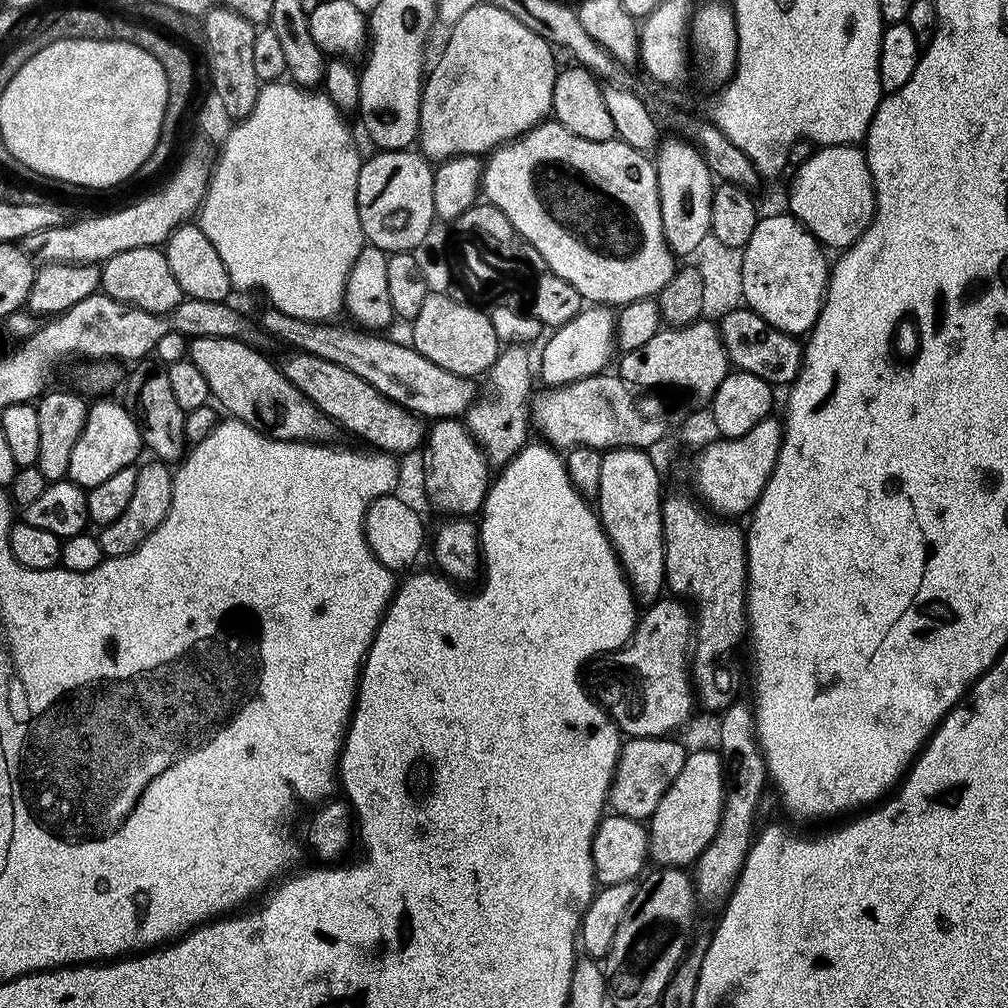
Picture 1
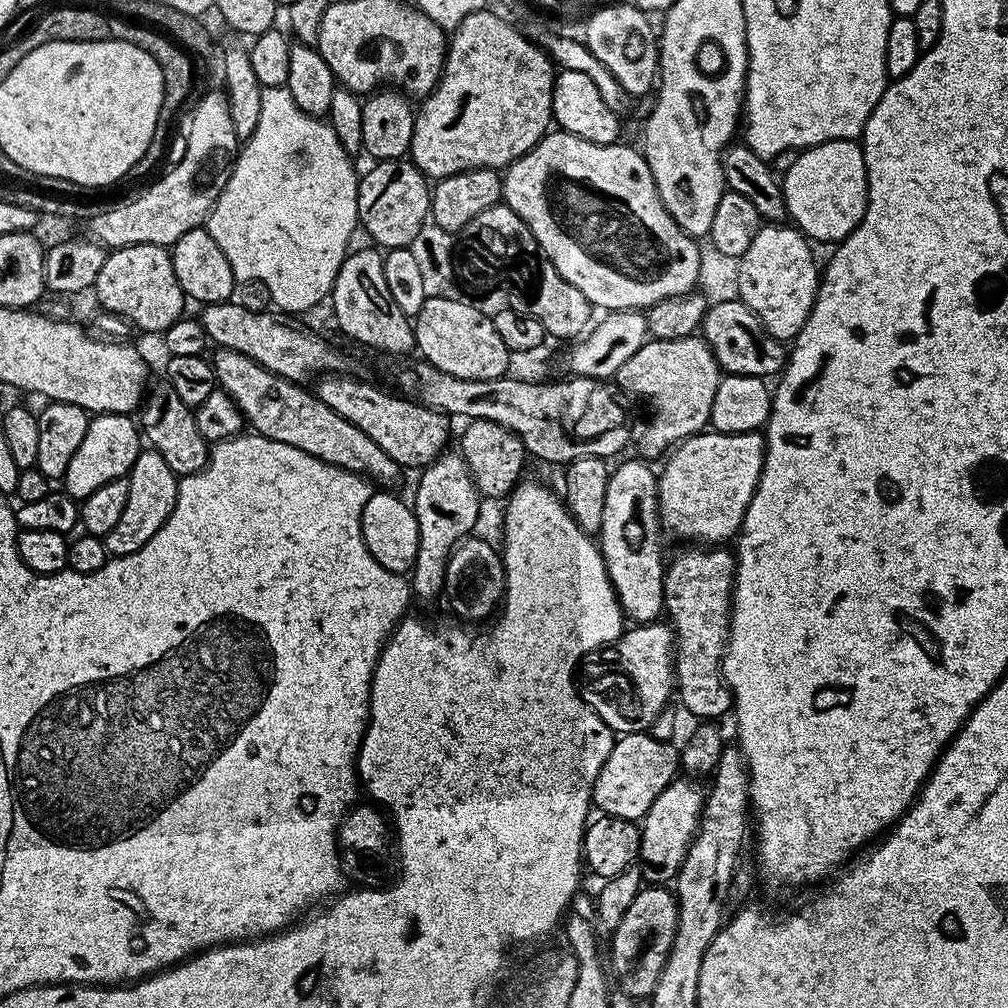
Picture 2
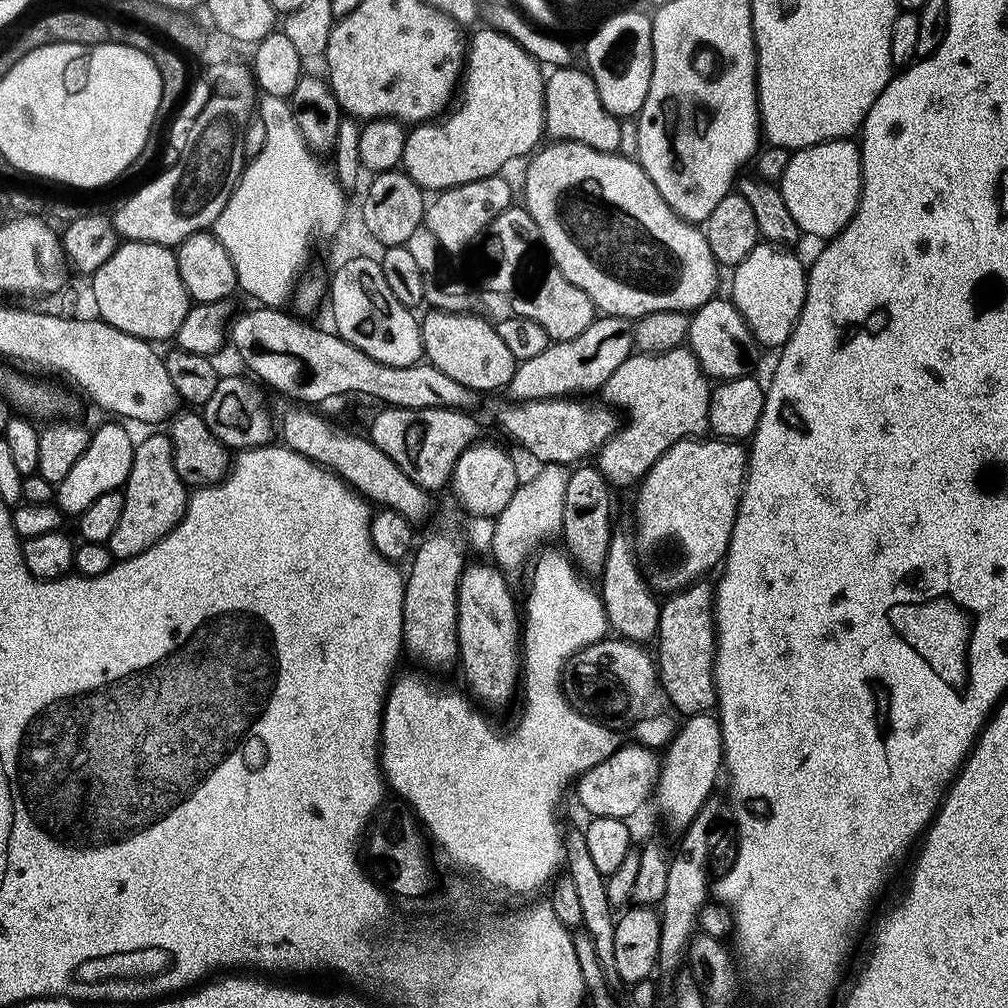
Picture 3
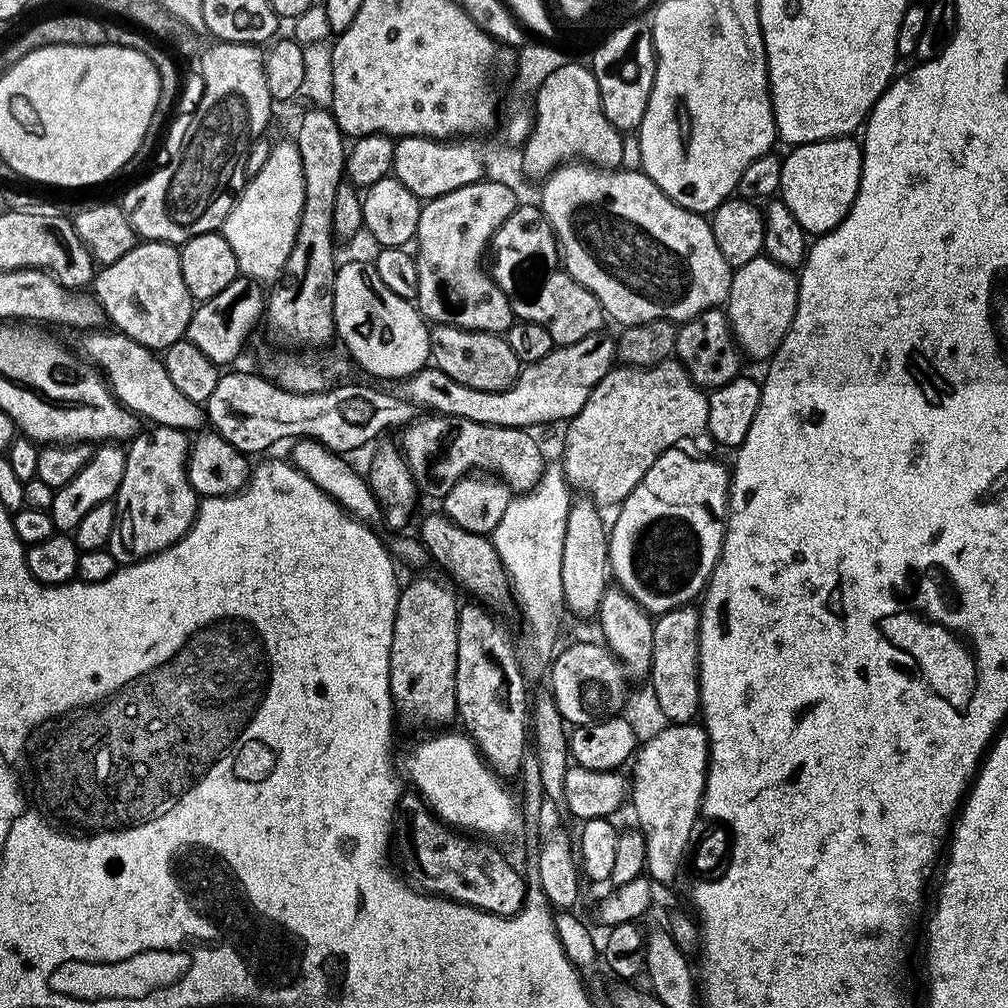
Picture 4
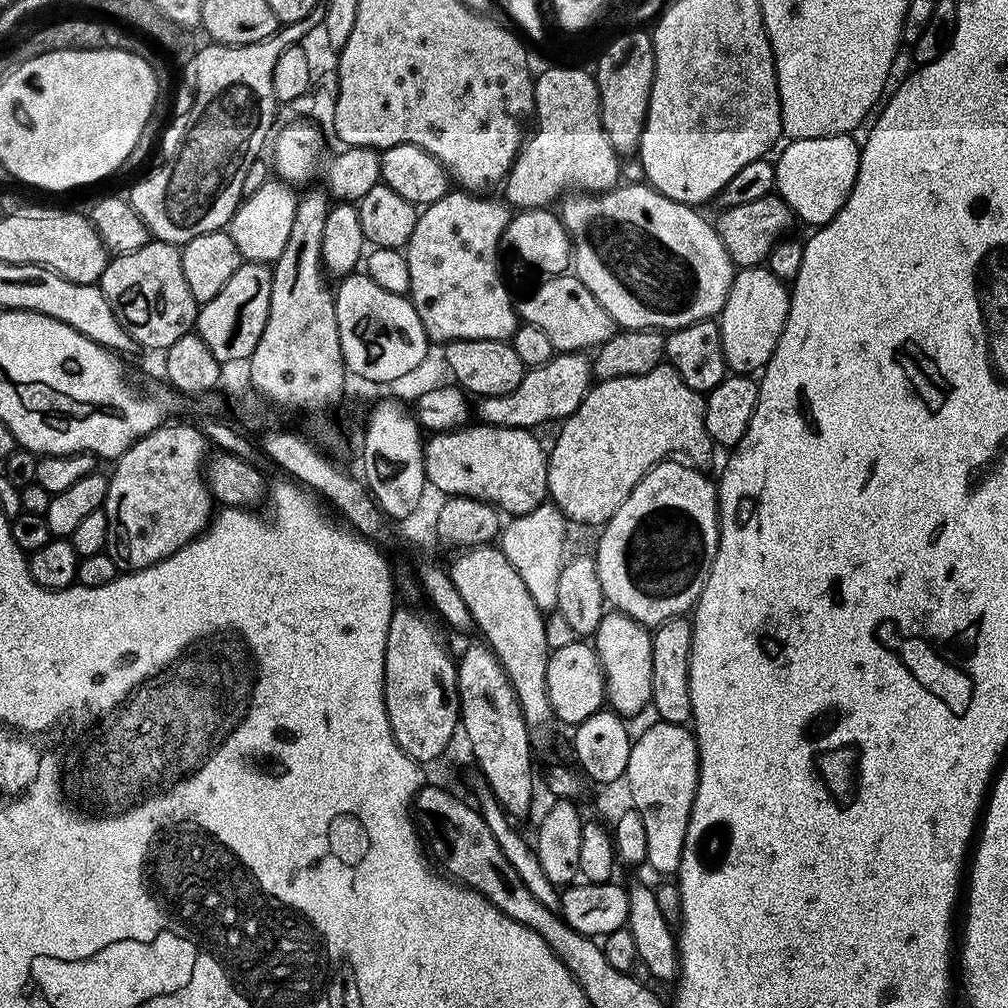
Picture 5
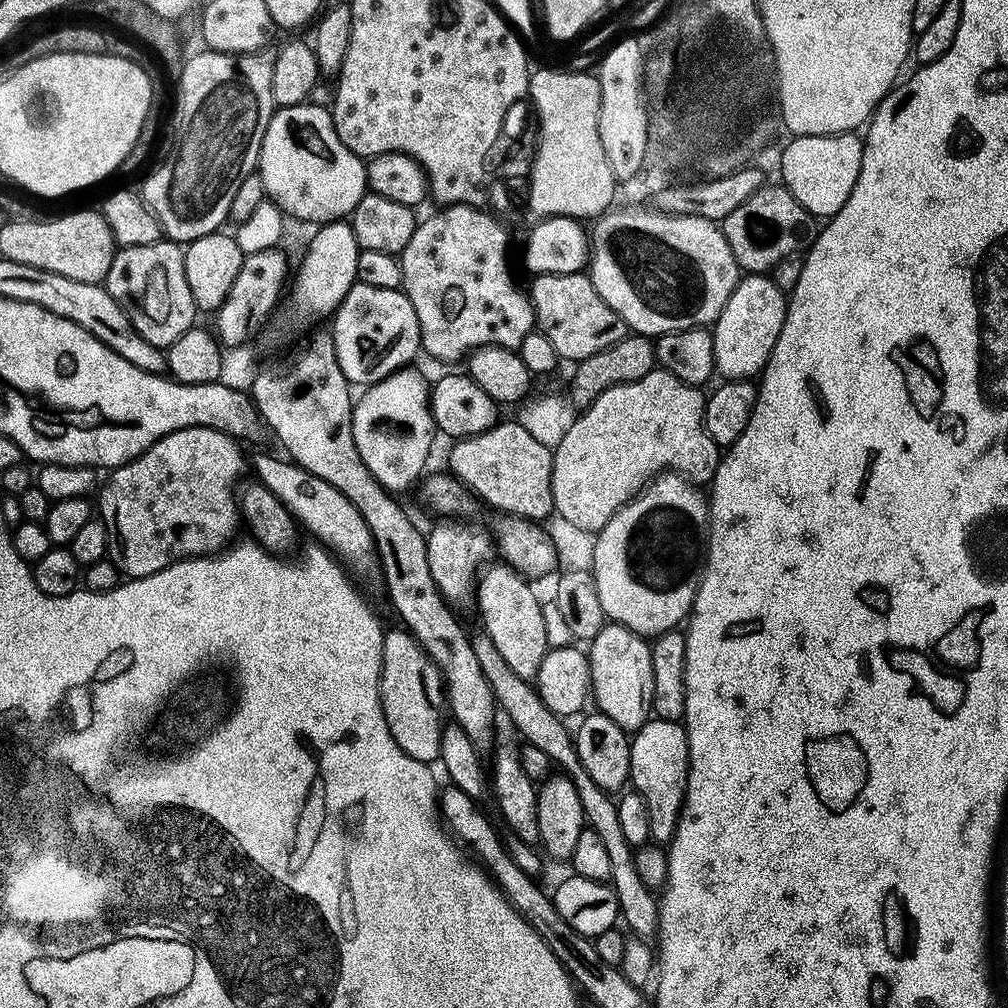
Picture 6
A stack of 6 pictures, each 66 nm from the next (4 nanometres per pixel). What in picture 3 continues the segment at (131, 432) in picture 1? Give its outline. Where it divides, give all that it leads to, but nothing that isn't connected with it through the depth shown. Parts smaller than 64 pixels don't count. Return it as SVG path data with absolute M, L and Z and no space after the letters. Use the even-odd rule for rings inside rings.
M112 422L116 424L104 424L100 429L92 432L90 442L86 446L86 450L82 453L82 458L78 458L78 462L74 462L74 467L66 473L66 478L62 478L60 484L54 488L54 503L65 517L78 518L86 510L86 506L92 505L97 498L102 498L102 494L110 494L117 490L123 489L124 484L128 480L130 474L130 462L134 462L134 450L136 444L132 436L123 428L125 425L120 422Z

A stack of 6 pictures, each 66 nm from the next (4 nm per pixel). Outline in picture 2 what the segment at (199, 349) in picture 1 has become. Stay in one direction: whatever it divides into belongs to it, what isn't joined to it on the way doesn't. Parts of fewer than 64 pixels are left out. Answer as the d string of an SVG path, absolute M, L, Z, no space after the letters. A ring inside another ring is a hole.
M227 350L215 354L217 385L233 400L243 419L249 425L252 423L253 433L274 442L286 442L286 446L294 446L322 462L356 472L380 486L392 486L388 484L402 475L400 465L390 458L390 454L386 454L386 450L382 450L382 446L378 446L378 442L374 442L374 438L366 438L358 426L346 422L342 414L330 410L326 402L317 398L315 391L258 366L254 358L246 358L246 354Z

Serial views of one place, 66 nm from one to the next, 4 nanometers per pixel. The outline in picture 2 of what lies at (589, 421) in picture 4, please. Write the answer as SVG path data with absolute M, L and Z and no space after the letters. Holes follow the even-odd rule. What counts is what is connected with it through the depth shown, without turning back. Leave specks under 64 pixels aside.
M699 335L687 336L686 338L670 338L669 340L648 339L634 354L634 358L622 362L622 366L614 377L615 383L621 389L633 392L636 396L641 396L648 403L648 408L652 411L652 417L648 420L648 425L644 428L644 433L640 436L639 455L644 458L656 456L659 452L667 453L669 449L687 440L689 436L695 436L707 429L710 424L710 406L714 406L714 393L718 391L718 382L721 378L721 370L718 362L712 353L712 346Z

